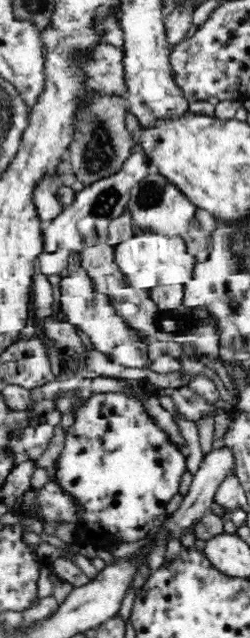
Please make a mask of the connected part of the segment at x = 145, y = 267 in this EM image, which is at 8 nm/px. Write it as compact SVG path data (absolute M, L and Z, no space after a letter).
M136 228L131 237L113 246L113 261L117 264L125 283L136 290L152 290L169 284L187 285L194 274L196 259L185 247L180 236L164 236L150 230Z

